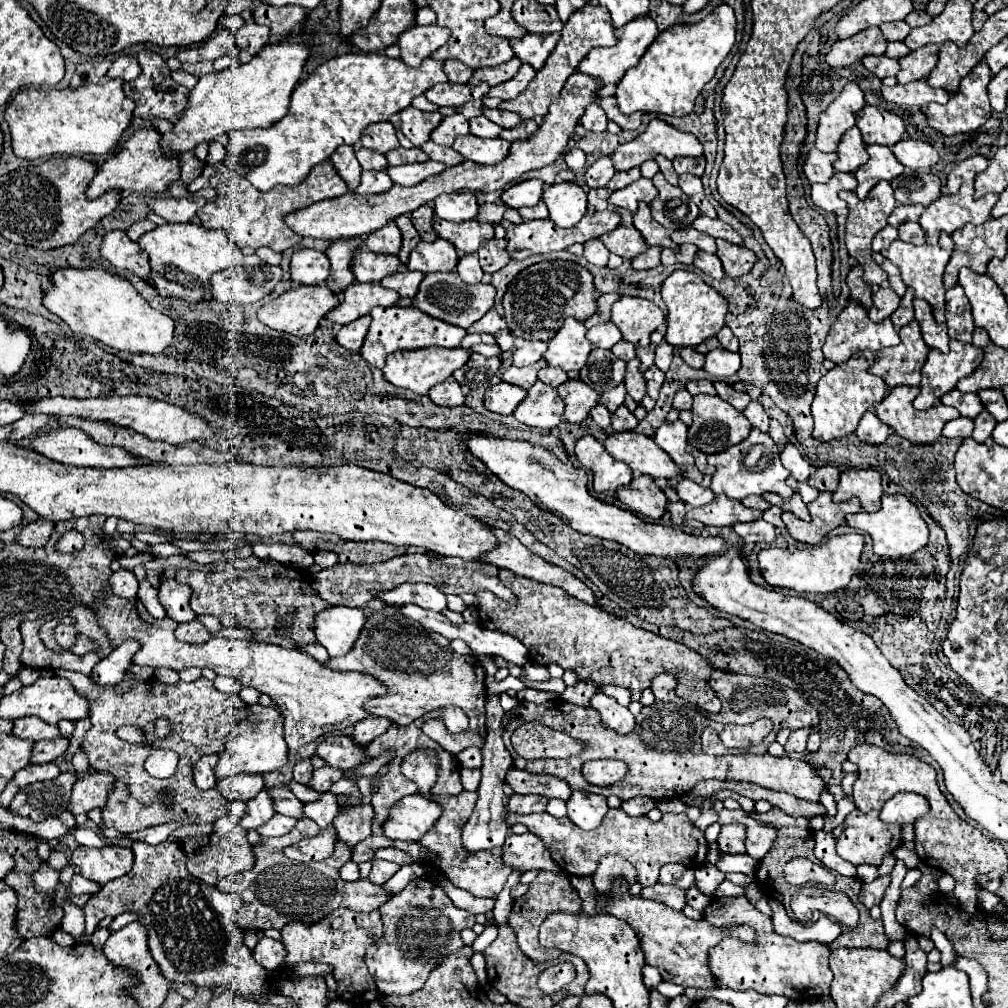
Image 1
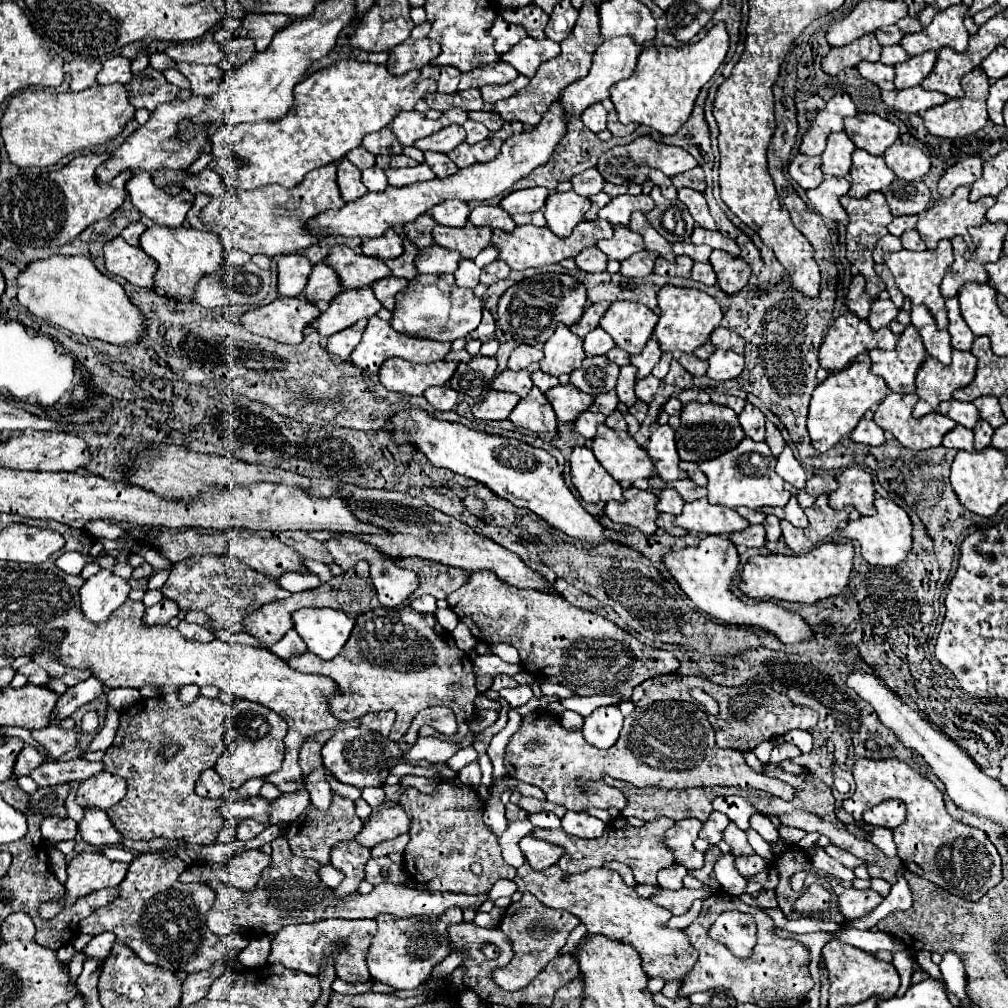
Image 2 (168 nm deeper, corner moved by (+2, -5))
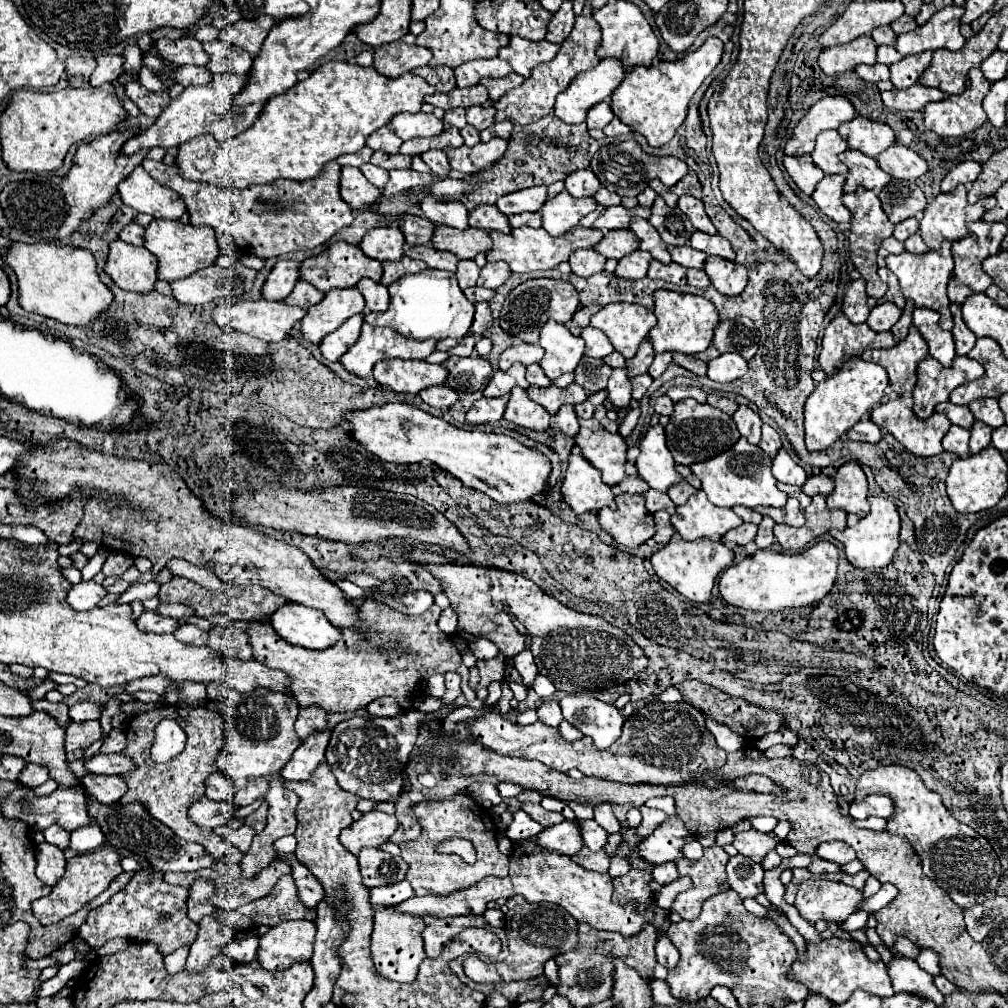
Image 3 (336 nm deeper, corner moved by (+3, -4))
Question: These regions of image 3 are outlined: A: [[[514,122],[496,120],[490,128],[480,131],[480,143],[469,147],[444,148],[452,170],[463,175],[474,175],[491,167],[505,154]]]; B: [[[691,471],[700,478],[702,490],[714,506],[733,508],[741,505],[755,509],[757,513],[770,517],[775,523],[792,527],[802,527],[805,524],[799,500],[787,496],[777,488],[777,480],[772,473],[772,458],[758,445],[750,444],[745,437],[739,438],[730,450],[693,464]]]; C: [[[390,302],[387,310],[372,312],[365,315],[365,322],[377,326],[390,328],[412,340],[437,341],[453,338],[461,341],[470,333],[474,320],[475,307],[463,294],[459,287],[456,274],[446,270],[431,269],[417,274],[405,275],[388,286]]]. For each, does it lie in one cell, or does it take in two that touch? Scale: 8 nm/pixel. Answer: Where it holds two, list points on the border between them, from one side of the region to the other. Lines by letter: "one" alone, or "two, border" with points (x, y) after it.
A: two, border (507, 140), (503, 137), (494, 136), (480, 142)
B: two, border (789, 497), (780, 507), (759, 504), (755, 508)
C: one

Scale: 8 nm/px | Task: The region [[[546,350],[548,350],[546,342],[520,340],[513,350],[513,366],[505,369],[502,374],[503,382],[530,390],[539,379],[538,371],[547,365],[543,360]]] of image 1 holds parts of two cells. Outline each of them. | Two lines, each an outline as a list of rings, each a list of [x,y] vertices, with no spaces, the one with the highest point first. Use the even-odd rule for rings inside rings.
[[[520,340],[513,350],[513,366],[518,368],[531,366],[531,364],[543,359],[546,350],[548,350],[548,344],[546,342]]]
[[[541,359],[539,362],[531,364],[531,366],[524,366],[523,368],[518,368],[516,366],[510,366],[504,370],[502,374],[503,382],[507,384],[513,384],[524,390],[530,390],[534,386],[536,380],[538,380],[538,371],[541,368],[545,368],[547,362]]]

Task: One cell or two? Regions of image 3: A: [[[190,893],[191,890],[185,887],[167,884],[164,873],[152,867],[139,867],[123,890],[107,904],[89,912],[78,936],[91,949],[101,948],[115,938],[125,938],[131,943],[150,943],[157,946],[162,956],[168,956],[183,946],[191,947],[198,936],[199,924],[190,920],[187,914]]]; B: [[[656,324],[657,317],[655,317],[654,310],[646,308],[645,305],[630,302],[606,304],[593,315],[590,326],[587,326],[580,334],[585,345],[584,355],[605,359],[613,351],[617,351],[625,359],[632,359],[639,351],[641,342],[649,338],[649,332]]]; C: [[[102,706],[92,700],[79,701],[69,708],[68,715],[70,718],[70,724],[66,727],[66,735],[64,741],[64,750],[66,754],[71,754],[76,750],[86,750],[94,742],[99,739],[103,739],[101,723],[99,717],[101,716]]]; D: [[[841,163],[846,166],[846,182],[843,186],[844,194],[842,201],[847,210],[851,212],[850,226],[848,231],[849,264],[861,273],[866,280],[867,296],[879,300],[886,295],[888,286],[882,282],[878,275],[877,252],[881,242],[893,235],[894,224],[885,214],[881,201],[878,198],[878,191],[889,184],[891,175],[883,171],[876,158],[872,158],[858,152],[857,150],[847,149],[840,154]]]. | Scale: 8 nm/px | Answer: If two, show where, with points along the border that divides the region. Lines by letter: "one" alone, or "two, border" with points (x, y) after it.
A: one
B: two, border (590, 325), (598, 327), (608, 338), (615, 350)
C: two, border (97, 719), (90, 718), (78, 722), (70, 722)
D: two, border (876, 192), (859, 186), (852, 192), (844, 193)

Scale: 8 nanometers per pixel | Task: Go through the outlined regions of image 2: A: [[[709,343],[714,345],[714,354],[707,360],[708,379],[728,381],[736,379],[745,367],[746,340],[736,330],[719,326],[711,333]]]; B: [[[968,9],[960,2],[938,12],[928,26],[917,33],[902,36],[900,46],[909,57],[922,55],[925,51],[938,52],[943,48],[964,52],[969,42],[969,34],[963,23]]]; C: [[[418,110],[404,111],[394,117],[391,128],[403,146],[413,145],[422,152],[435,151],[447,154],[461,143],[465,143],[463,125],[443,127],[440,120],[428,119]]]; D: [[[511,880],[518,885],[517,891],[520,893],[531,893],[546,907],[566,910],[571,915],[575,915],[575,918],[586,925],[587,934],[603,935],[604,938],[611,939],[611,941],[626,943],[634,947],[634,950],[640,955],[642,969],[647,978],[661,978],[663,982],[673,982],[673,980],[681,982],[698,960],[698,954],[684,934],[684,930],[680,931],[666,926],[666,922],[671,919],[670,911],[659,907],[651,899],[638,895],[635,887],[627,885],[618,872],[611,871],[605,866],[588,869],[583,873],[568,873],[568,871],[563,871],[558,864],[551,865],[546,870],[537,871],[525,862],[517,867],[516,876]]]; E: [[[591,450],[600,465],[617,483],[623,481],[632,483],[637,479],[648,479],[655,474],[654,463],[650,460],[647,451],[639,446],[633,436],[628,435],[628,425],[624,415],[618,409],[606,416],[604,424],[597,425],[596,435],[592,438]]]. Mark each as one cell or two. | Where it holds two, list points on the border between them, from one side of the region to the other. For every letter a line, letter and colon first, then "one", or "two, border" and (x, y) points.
A: two, border (715, 349), (733, 350), (742, 355)
B: one
C: two, border (443, 128), (418, 138), (412, 144)
D: one
E: two, border (602, 424), (615, 429), (627, 432)

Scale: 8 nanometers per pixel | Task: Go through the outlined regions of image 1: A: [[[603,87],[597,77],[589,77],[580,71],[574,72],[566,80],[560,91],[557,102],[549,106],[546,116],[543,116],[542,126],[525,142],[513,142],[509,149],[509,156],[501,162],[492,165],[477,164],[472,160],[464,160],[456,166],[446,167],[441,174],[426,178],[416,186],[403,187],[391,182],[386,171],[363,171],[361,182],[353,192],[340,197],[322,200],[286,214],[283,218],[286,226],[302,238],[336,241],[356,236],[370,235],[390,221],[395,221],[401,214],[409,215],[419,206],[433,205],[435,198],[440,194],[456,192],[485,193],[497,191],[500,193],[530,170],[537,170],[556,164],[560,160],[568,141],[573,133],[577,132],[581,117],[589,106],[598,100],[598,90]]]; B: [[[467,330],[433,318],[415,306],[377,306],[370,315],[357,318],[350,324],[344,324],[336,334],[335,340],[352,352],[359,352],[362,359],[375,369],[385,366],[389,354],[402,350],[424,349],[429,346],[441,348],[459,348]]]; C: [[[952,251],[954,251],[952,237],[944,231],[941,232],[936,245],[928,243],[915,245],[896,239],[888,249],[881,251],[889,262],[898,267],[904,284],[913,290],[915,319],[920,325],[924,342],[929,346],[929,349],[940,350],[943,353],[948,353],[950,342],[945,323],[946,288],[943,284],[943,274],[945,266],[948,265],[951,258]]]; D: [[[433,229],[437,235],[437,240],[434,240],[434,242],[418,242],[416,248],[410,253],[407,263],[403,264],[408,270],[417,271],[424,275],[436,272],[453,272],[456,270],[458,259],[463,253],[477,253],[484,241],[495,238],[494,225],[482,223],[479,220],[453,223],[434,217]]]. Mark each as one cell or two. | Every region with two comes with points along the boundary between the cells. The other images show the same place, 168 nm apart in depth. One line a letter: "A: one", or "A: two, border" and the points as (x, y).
A: two, border (393, 185), (381, 193), (372, 193), (370, 195), (352, 193)
B: two, border (370, 315), (371, 321), (359, 353)
C: two, border (914, 297), (923, 299), (930, 306), (933, 317), (939, 323), (944, 323)
D: two, border (437, 237), (446, 239), (461, 254)

